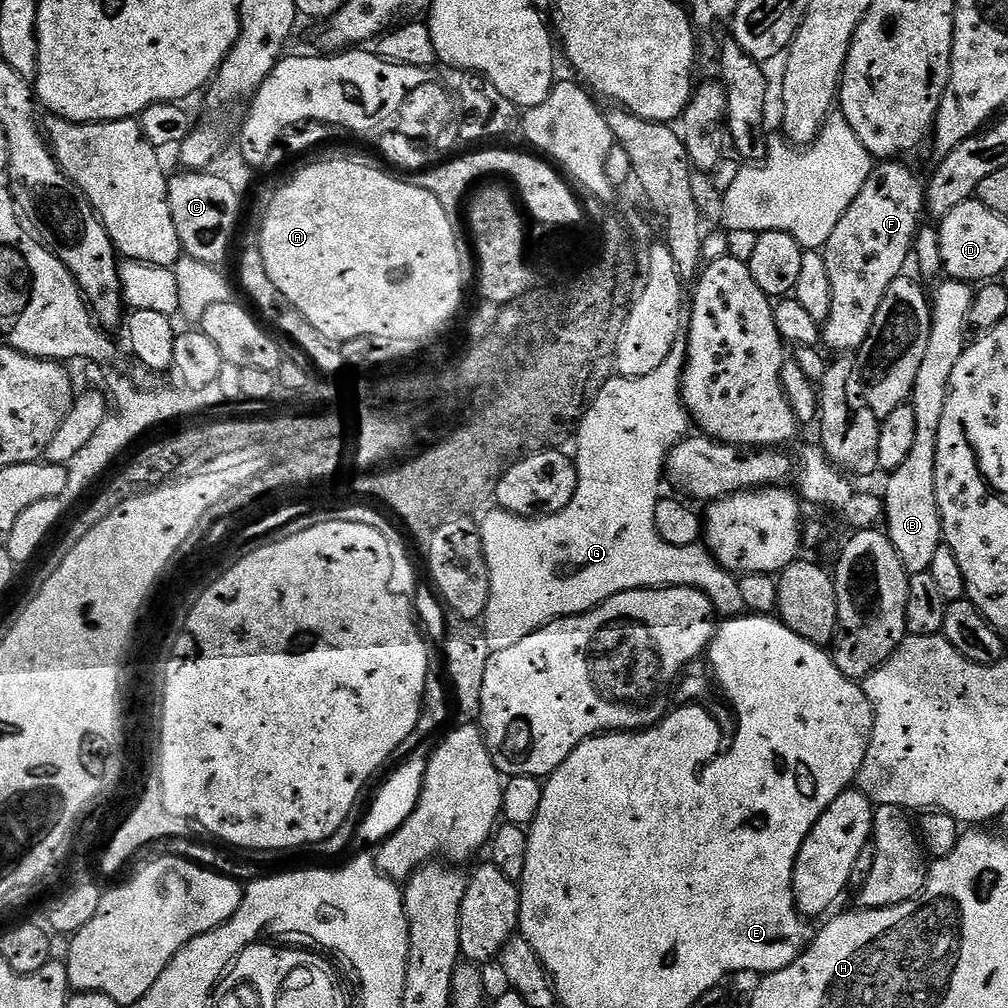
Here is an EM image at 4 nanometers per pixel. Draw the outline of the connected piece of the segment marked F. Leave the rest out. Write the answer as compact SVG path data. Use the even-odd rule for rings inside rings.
M893 158L873 167L866 178L862 190L858 190L858 198L850 202L846 214L834 226L834 234L823 246L822 255L826 262L826 274L830 274L830 314L822 325L822 340L836 352L852 352L863 349L866 338L870 334L870 326L874 326L874 314L878 314L878 306L882 306L882 298L894 282L910 264L914 252L916 234L921 227L920 215L926 212L926 184L923 179L912 176L910 169L899 159Z

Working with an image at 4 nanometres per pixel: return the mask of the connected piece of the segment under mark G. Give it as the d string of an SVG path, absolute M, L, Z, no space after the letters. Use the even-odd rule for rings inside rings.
M678 338L658 370L650 370L642 378L616 374L604 383L574 433L578 486L574 498L561 512L539 518L516 516L503 510L483 513L484 521L481 519L478 527L490 578L490 598L482 627L493 652L522 642L522 638L554 620L589 612L614 594L639 588L693 588L710 598L713 609L719 615L721 612L721 617L745 615L740 582L733 573L726 571L700 544L670 546L654 526L656 491L660 488L660 476L662 480L666 472L668 451L690 432L688 409L680 394L687 354L687 339Z

